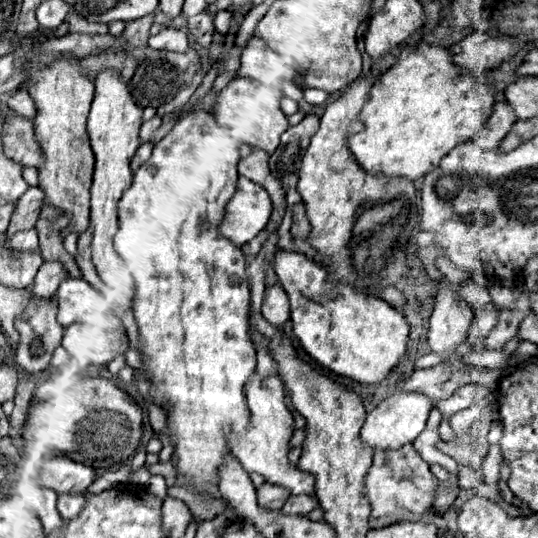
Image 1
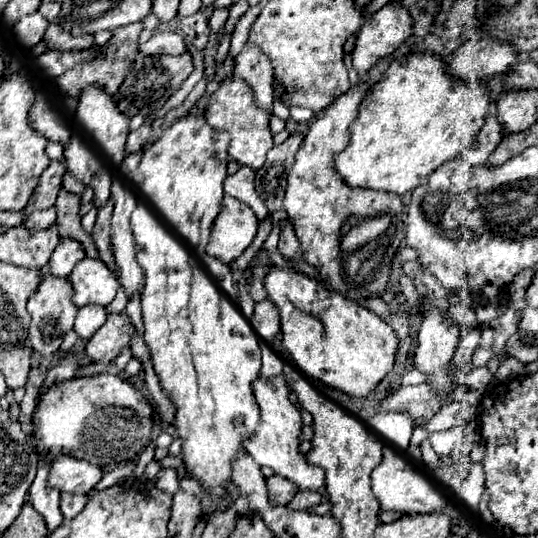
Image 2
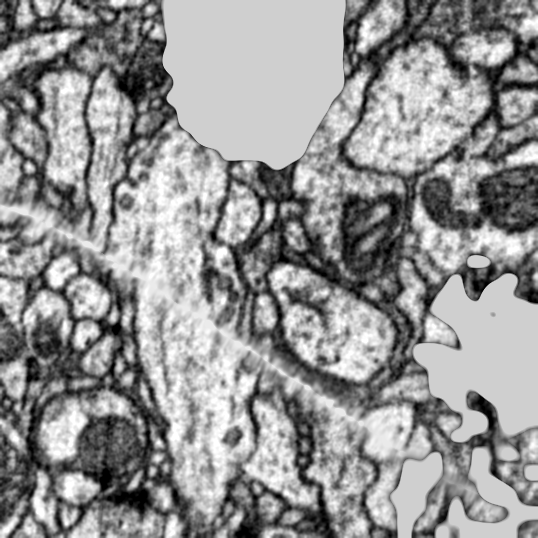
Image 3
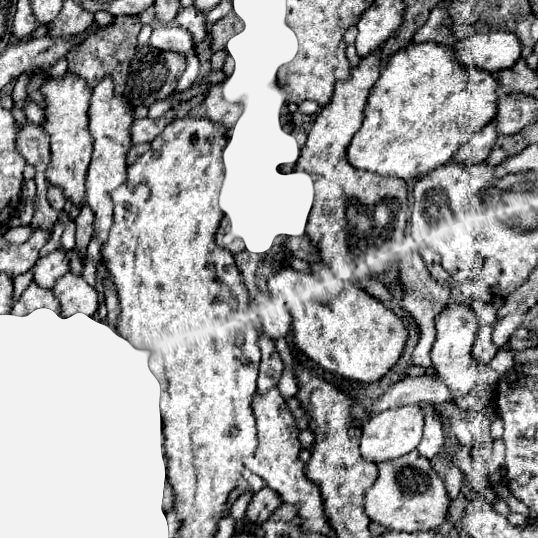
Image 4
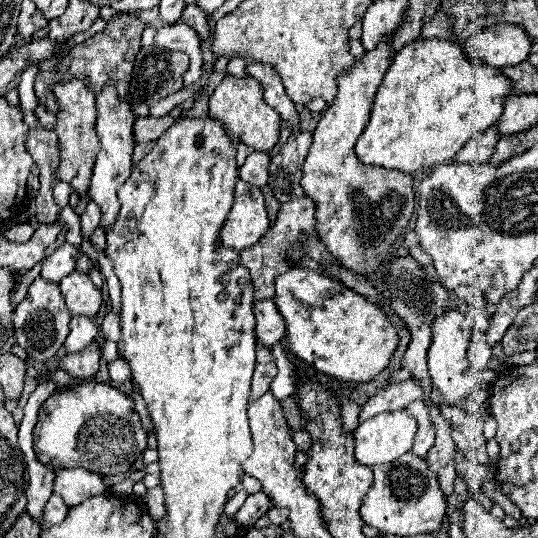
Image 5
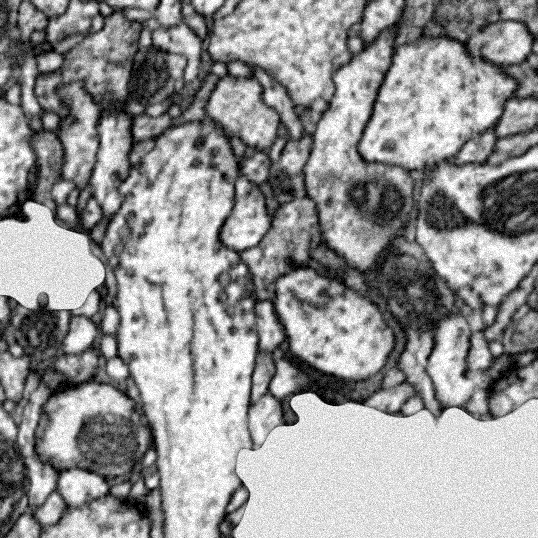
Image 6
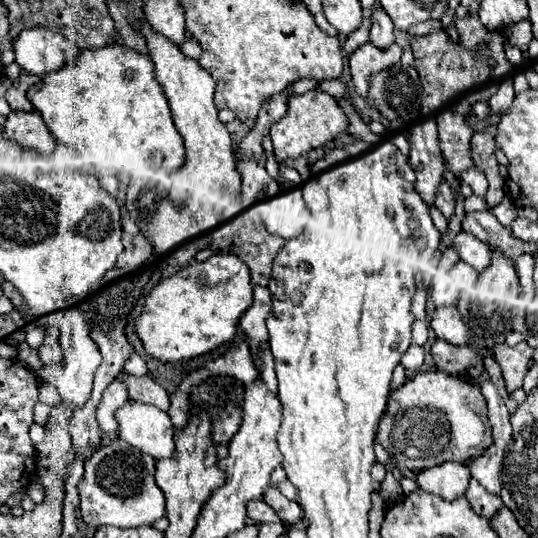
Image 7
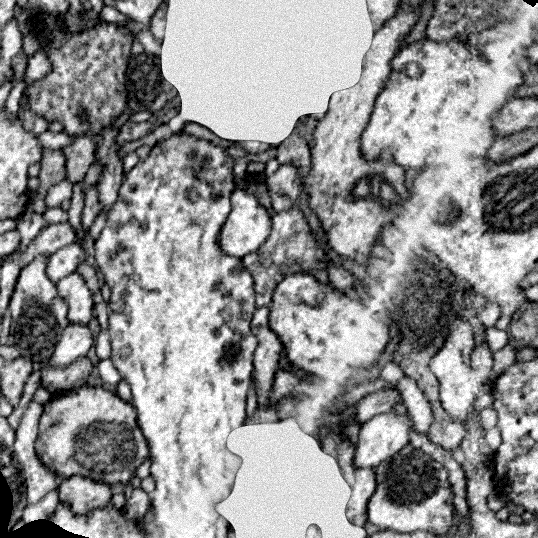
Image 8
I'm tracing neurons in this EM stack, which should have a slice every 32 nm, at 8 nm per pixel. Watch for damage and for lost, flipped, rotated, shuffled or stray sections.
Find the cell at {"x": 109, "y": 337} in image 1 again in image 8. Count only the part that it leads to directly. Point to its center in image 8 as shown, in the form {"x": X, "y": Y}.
{"x": 67, "y": 379}

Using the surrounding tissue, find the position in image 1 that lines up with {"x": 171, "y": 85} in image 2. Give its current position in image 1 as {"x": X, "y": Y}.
{"x": 178, "y": 81}

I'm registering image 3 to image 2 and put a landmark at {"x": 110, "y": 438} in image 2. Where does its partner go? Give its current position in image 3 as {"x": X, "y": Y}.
{"x": 106, "y": 451}

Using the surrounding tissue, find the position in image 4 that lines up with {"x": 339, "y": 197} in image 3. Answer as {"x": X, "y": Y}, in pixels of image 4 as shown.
{"x": 339, "y": 202}

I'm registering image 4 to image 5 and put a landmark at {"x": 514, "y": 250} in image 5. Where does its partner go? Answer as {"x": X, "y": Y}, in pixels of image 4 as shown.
{"x": 520, "y": 248}

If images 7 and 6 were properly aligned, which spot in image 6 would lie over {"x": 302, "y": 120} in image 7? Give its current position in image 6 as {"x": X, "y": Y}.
{"x": 246, "y": 106}

